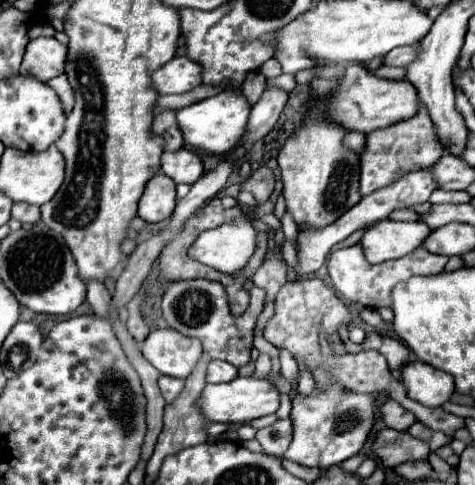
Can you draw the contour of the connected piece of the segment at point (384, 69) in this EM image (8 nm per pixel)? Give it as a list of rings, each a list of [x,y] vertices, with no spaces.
[[[382,65],[374,71],[374,75],[378,75],[380,79],[406,79],[406,67],[390,67],[390,65]]]

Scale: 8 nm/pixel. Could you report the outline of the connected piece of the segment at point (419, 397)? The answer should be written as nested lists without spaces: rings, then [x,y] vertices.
[[[422,361],[402,367],[402,383],[408,395],[426,407],[440,407],[450,401],[454,393],[454,379]]]

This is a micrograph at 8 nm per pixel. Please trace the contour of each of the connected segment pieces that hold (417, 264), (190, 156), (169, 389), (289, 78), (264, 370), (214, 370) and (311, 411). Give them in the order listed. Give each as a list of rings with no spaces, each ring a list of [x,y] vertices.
[[[352,245],[348,249],[340,249],[340,251],[334,251],[328,255],[328,275],[332,279],[332,285],[334,285],[334,291],[356,303],[356,305],[362,305],[362,307],[368,307],[368,309],[380,309],[380,307],[390,307],[390,291],[396,283],[400,281],[406,281],[414,275],[438,275],[442,273],[444,265],[448,263],[448,257],[446,255],[432,255],[428,253],[426,249],[418,249],[414,251],[412,255],[406,255],[402,259],[396,259],[396,261],[384,261],[380,265],[370,265],[364,255],[362,255],[362,249],[358,245]]]
[[[178,149],[174,153],[166,151],[162,155],[162,173],[176,183],[194,183],[204,173],[202,159],[188,149]]]
[[[162,375],[162,377],[158,379],[158,385],[160,385],[160,391],[162,391],[166,403],[172,403],[172,401],[182,393],[182,389],[184,389],[184,381],[182,381],[182,379],[166,377],[166,375]]]
[[[280,75],[276,79],[270,79],[268,85],[276,85],[280,89],[284,89],[284,91],[292,91],[294,85],[296,85],[296,79],[294,79],[294,75]]]
[[[260,353],[258,361],[256,361],[256,377],[266,377],[266,375],[270,373],[270,367],[272,367],[270,355],[266,355],[266,353]]]
[[[212,361],[212,363],[208,365],[206,381],[208,381],[208,383],[228,383],[228,381],[232,381],[236,375],[238,375],[238,369],[232,367],[230,363]]]
[[[332,381],[328,389],[320,389],[316,385],[310,395],[298,393],[292,399],[290,415],[294,423],[294,439],[284,457],[306,467],[326,469],[346,461],[352,455],[358,455],[376,423],[376,395],[378,393],[356,393],[344,389],[336,381]]]

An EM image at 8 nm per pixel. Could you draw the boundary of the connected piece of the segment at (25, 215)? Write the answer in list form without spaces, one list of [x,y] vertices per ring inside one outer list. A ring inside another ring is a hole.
[[[14,203],[12,205],[12,217],[20,223],[38,223],[40,221],[40,207],[28,205],[28,203]]]

